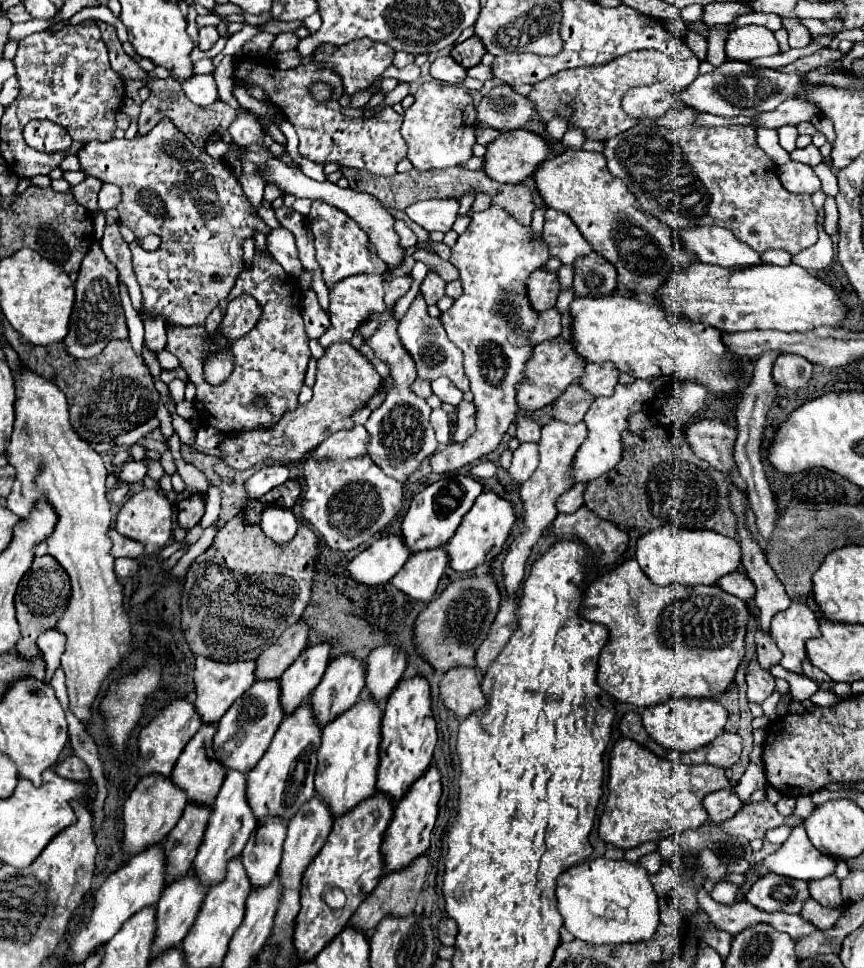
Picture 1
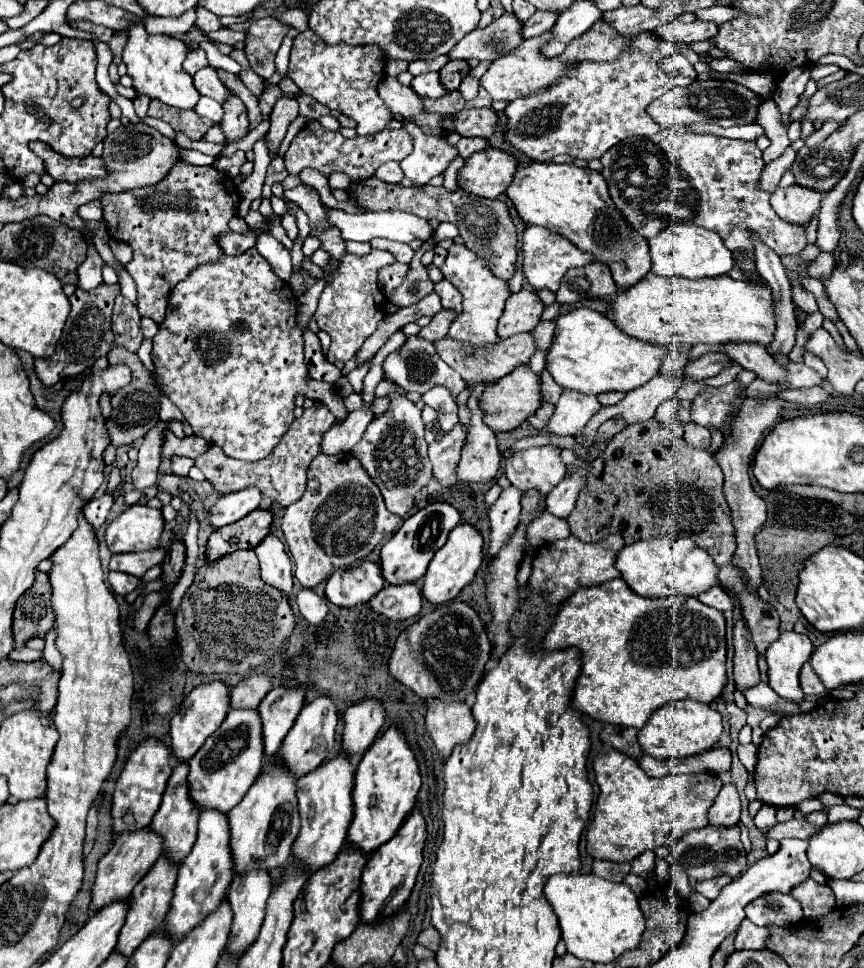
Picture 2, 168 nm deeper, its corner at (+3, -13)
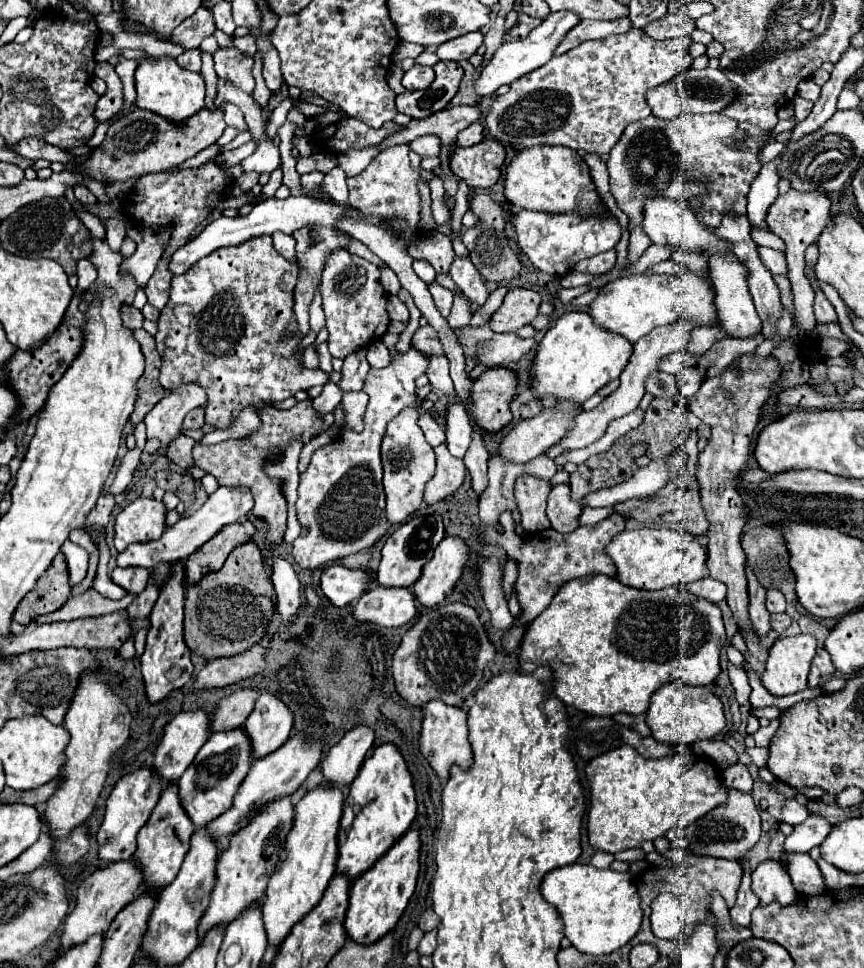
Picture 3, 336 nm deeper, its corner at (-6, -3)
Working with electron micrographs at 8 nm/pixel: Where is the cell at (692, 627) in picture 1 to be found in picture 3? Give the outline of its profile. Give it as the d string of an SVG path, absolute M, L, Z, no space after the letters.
M598 574L574 578L560 586L550 606L526 628L518 660L520 670L528 674L532 674L534 668L548 666L552 670L552 688L556 698L586 714L644 714L650 696L666 682L682 680L690 686L710 686L720 674L722 646L726 646L726 632L716 604L694 598L682 588L670 586L648 592Z

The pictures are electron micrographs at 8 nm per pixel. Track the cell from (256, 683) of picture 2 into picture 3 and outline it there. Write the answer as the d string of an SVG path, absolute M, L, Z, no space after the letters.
M240 688L228 698L224 698L212 714L210 732L226 732L242 726L248 714L252 712L256 698L258 698L258 690L254 688Z

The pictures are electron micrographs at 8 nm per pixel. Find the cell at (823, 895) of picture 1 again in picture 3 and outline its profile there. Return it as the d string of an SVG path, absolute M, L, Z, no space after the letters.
M790 854L790 858L786 858L786 870L798 894L816 896L822 894L822 890L826 890L824 878L816 862L808 854Z

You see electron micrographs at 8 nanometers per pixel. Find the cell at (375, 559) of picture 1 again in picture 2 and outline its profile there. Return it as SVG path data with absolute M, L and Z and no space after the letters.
M363 560L355 568L341 568L333 572L325 586L325 596L329 602L351 608L369 602L377 592L385 588L385 578L381 576L379 562Z

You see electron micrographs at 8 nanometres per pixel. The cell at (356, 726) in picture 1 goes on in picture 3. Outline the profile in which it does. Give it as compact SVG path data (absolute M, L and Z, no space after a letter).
M318 786L312 792L308 792L298 804L296 804L296 814L294 814L294 824L292 830L286 838L284 852L280 856L280 862L276 866L276 872L270 876L264 900L262 900L262 922L264 930L268 936L268 946L280 946L292 926L300 922L322 898L330 878L334 876L336 868L336 858L338 858L338 826L340 826L340 816L344 808L344 790L338 786Z

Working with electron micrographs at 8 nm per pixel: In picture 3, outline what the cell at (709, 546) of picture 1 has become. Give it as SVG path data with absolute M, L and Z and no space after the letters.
M640 528L624 530L614 536L606 546L606 554L616 566L616 580L624 586L640 590L660 590L666 586L680 586L686 582L696 582L708 576L706 568L706 548L696 536L668 530L668 528Z

